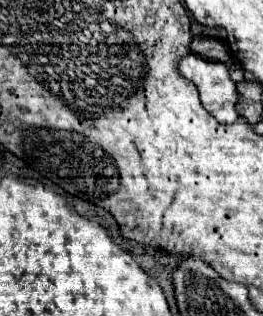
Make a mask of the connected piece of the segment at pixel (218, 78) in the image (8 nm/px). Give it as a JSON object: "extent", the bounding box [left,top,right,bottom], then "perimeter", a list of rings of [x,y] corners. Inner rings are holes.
{"extent":[177,52,239,124],"perimeter":[[[191,52],[179,60],[177,68],[197,86],[205,110],[209,110],[217,122],[233,124],[239,120],[235,110],[237,86],[229,78],[229,70],[223,62],[211,62]]]}

